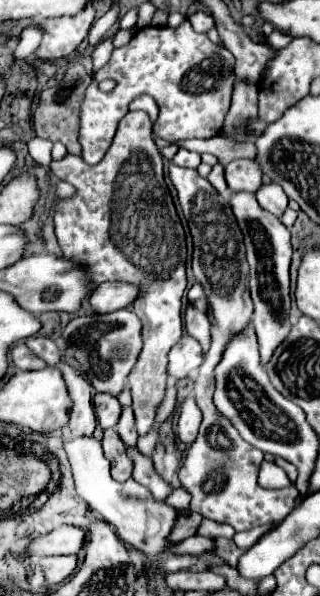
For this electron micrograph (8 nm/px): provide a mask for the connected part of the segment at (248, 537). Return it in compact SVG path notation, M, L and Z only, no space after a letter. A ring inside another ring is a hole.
M267 524L263 525L263 528L257 528L257 530L247 530L247 532L237 532L235 534L235 538L233 538L233 542L239 546L239 548L251 548L265 532L270 531L275 528L277 525L275 524Z

